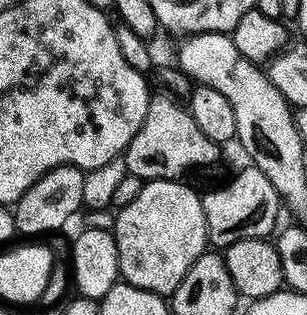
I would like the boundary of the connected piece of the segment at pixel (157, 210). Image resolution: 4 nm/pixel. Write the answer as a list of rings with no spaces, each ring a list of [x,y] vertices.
[[[172,178],[147,182],[132,204],[117,211],[118,219],[112,225],[112,233],[116,240],[118,272],[123,283],[169,296],[176,292],[176,284],[184,280],[184,272],[196,264],[201,254],[207,253],[202,194],[184,183]]]

